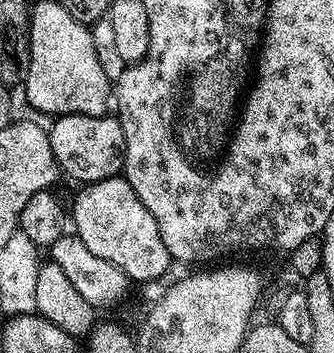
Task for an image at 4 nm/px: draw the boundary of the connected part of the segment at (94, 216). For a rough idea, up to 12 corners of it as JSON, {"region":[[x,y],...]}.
{"region":[[121,175],[85,184],[75,236],[129,282],[170,266],[146,203]]}

